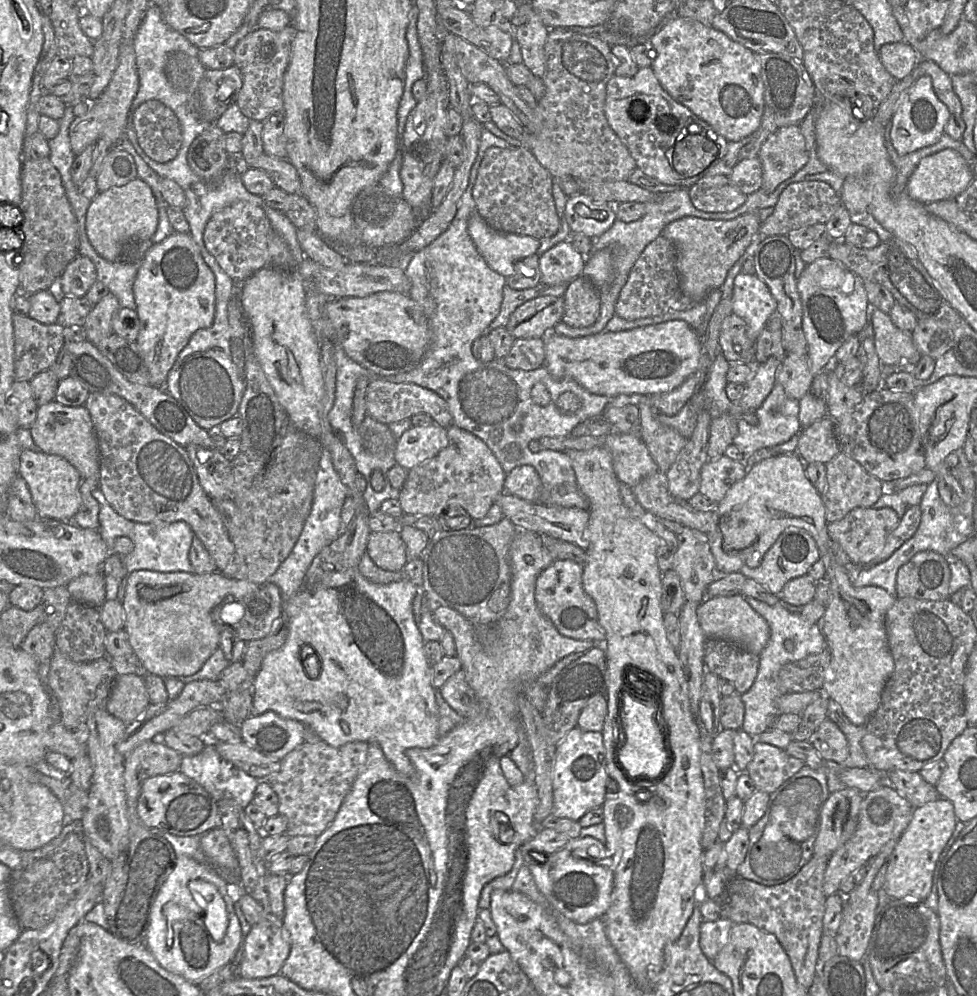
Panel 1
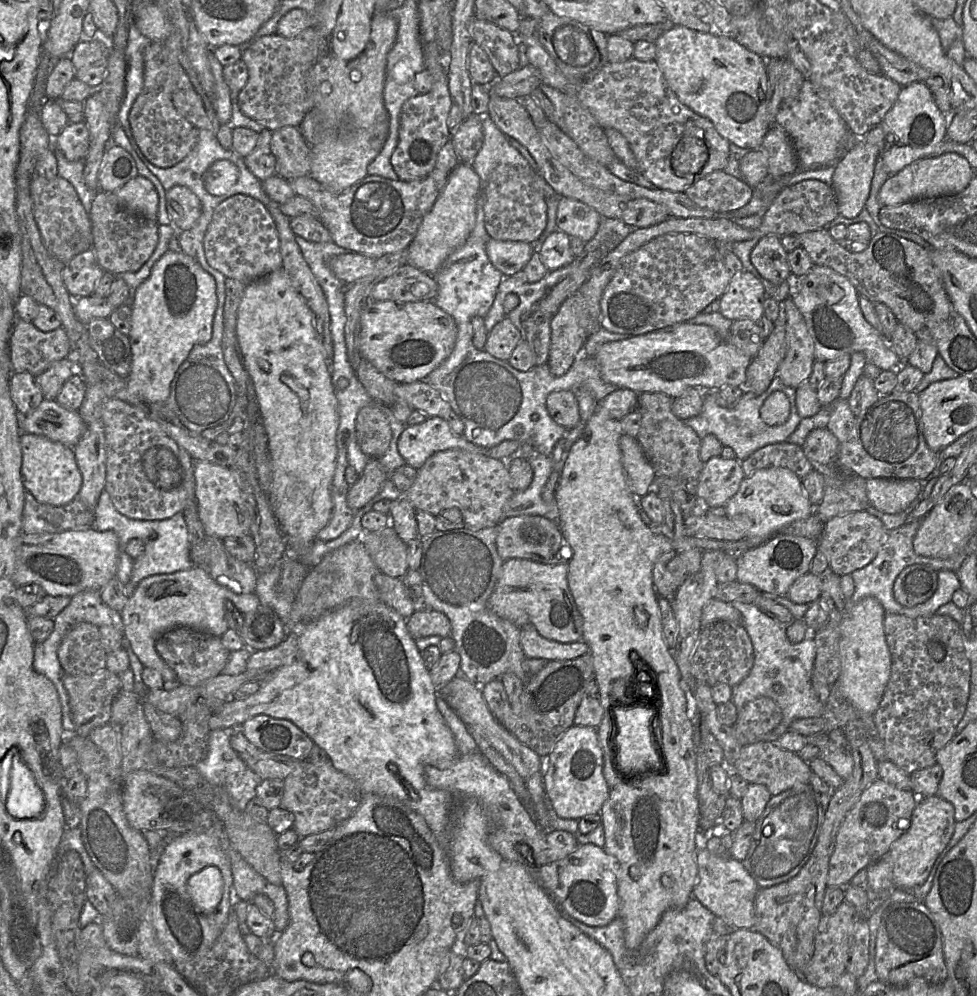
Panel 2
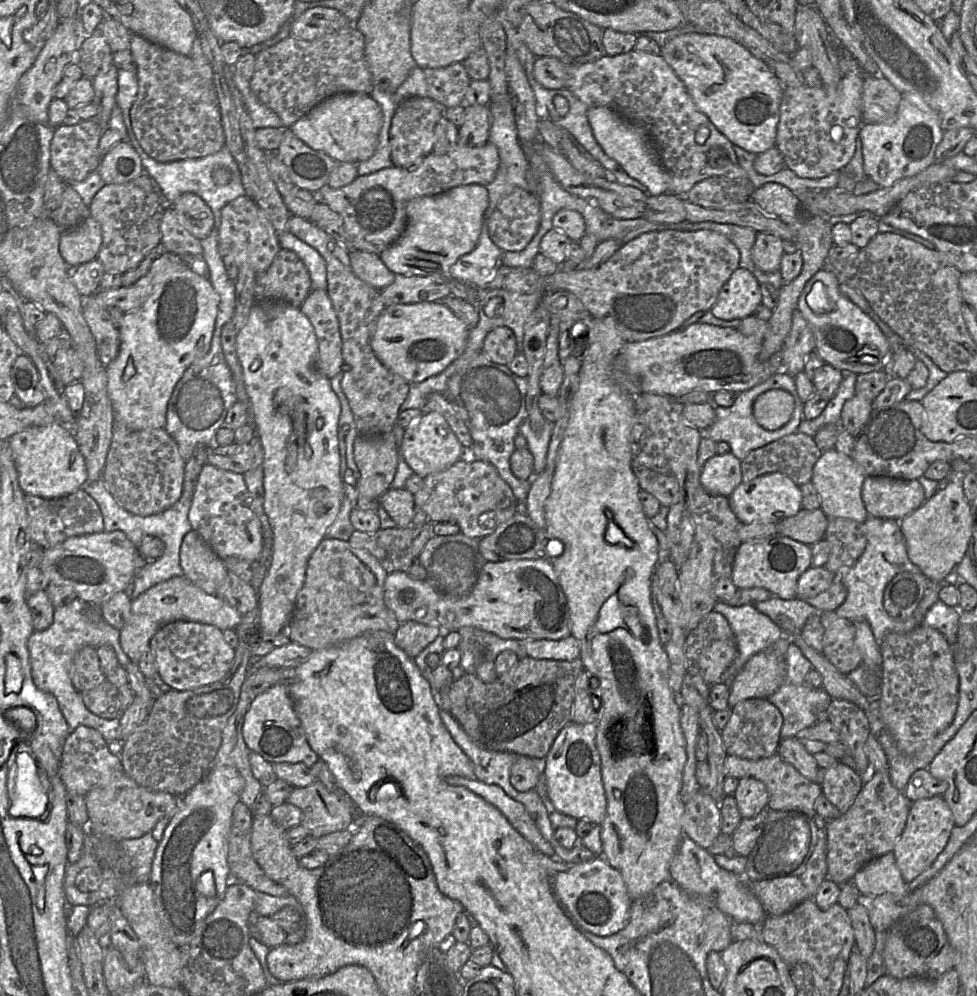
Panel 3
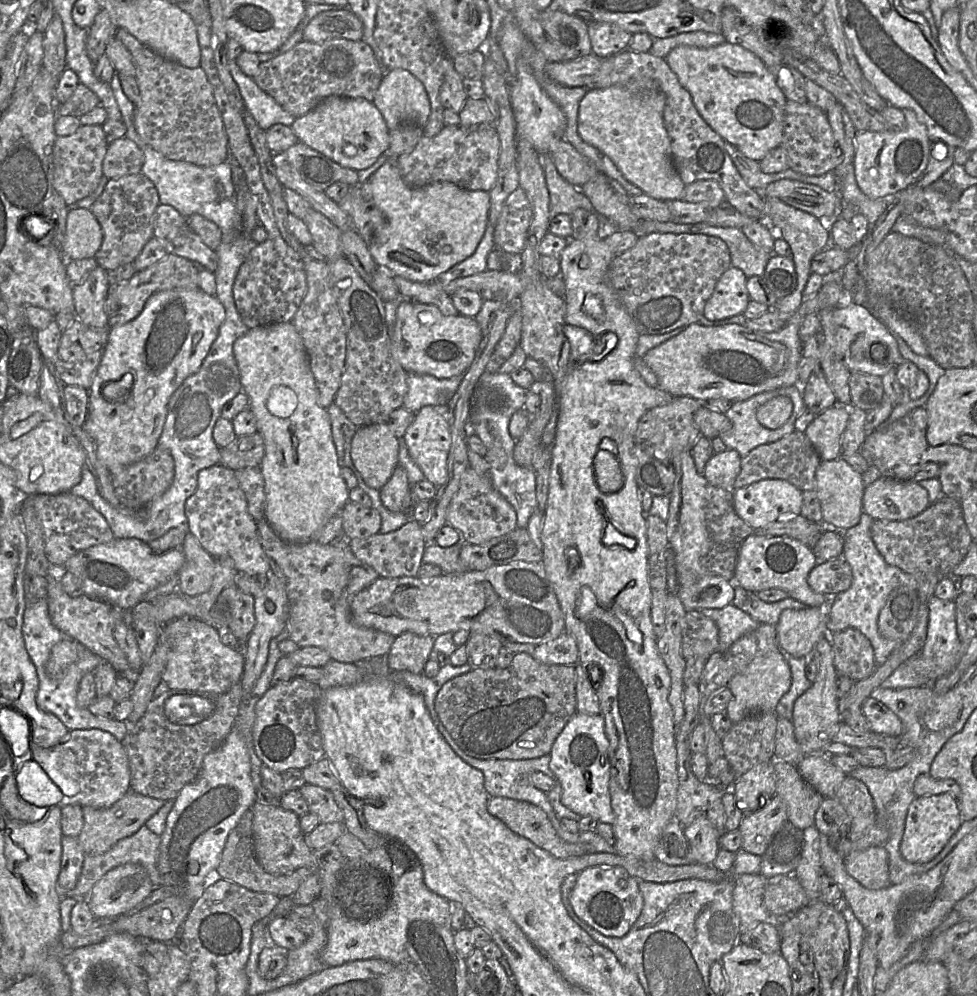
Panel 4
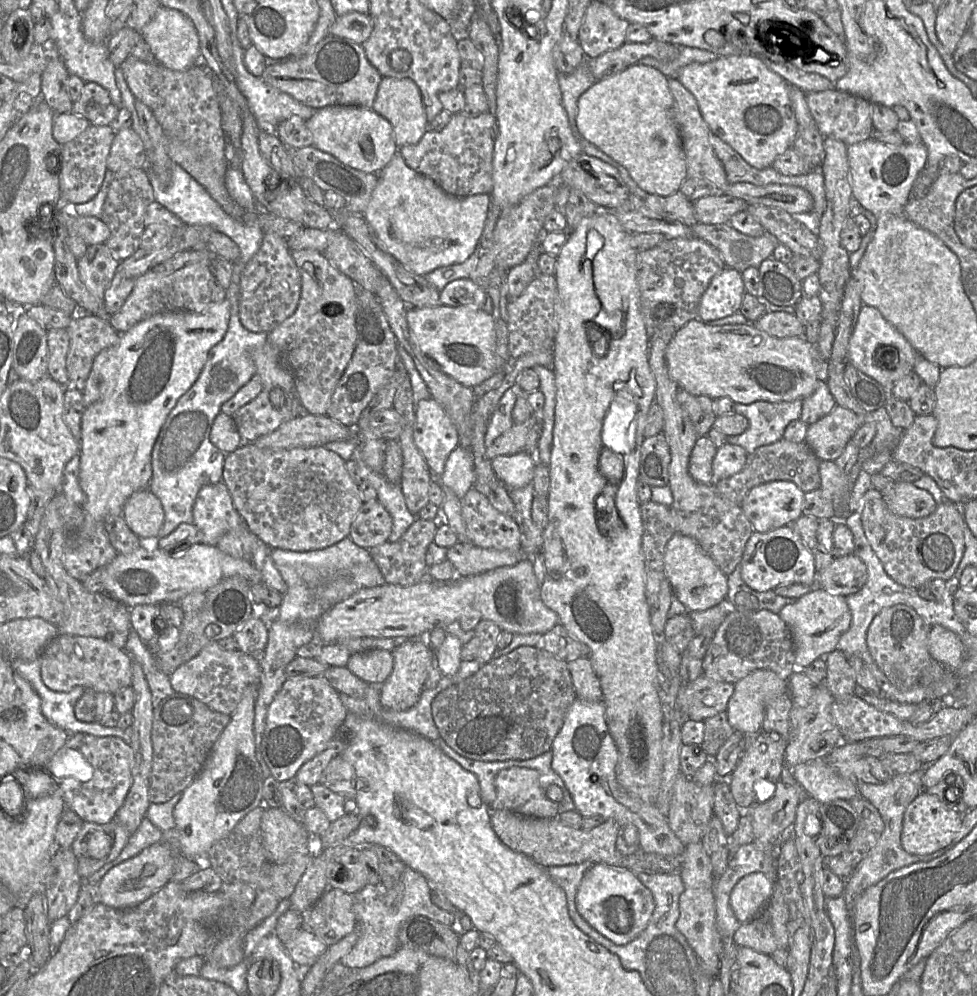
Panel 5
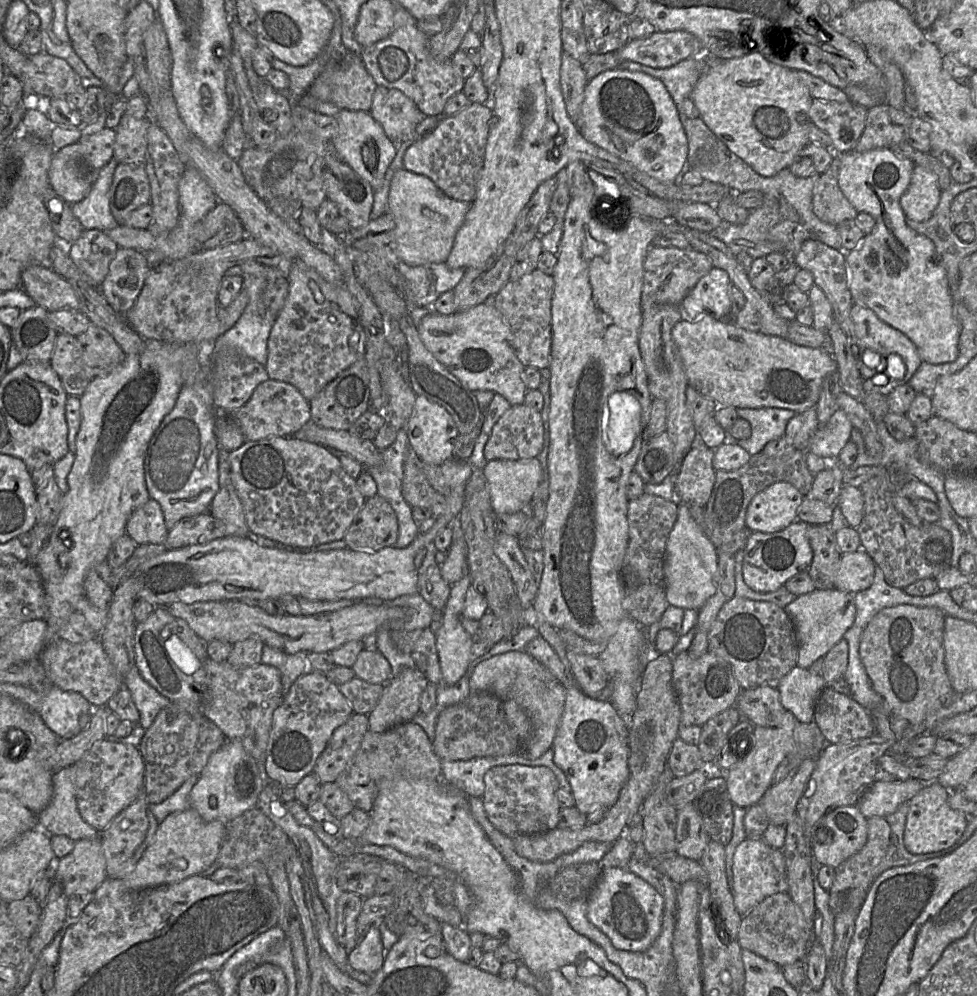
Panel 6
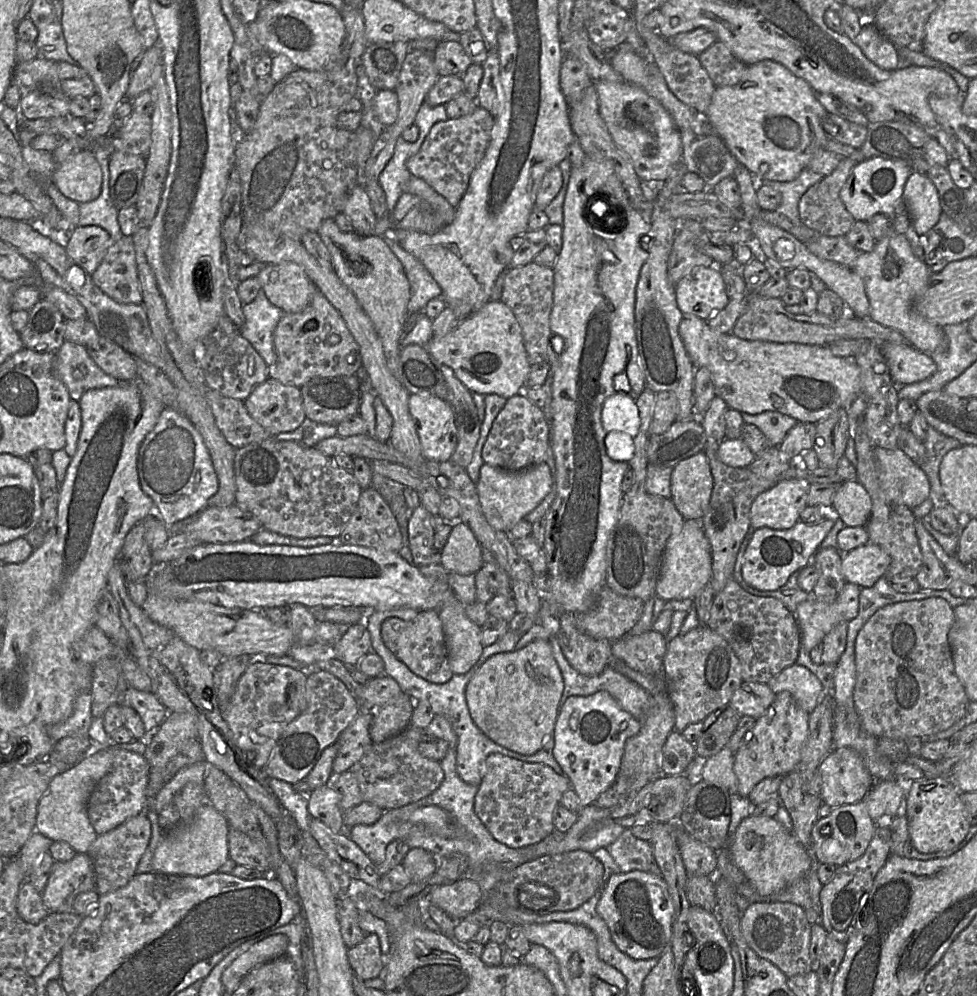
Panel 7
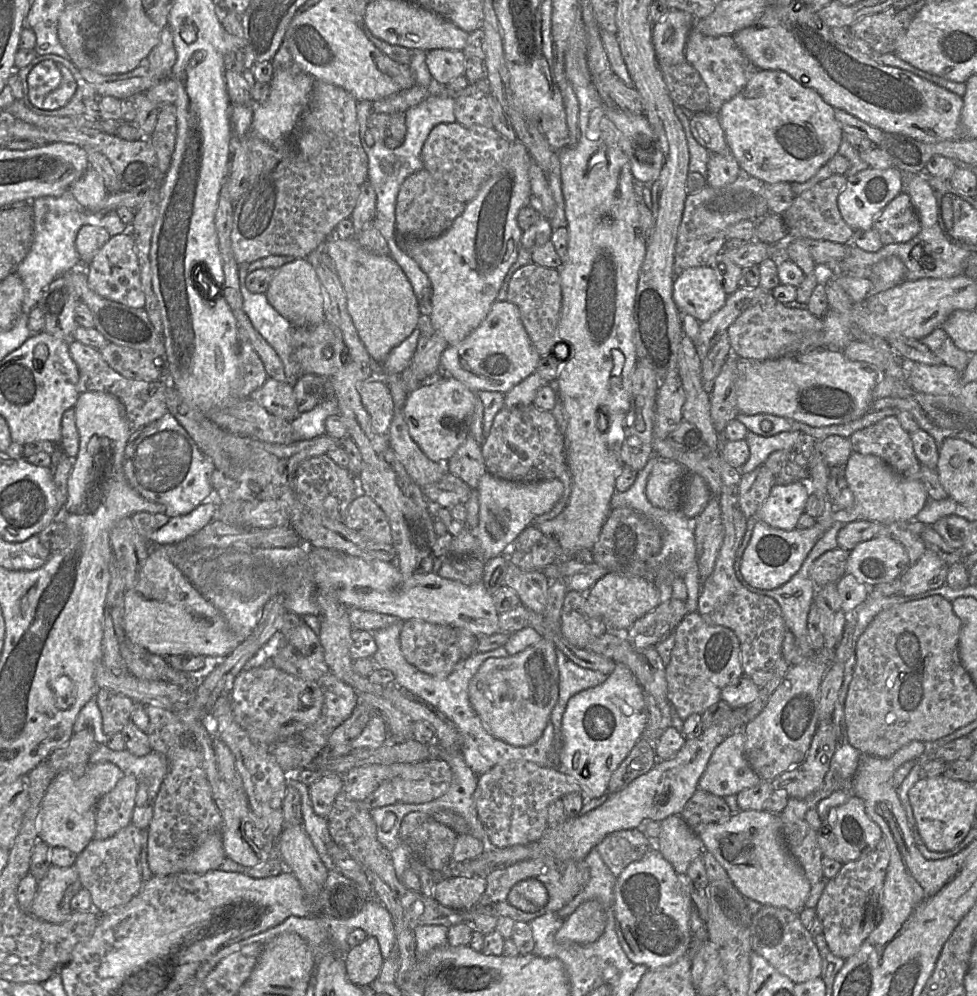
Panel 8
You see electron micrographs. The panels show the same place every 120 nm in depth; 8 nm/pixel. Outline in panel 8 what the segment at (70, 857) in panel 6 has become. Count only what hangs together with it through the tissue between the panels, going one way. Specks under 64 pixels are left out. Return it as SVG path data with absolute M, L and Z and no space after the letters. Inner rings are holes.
M51 865L46 875L38 881L30 914L52 923L66 921L73 913L71 900L81 888L82 884L74 865Z

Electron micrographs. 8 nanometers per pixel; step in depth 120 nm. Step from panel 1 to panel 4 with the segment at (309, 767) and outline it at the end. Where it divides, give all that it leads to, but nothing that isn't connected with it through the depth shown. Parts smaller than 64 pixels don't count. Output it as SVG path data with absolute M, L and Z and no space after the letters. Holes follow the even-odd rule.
M305 784L298 790L308 805L309 813L315 814L320 824L343 822L343 812L339 809L330 790L311 784Z

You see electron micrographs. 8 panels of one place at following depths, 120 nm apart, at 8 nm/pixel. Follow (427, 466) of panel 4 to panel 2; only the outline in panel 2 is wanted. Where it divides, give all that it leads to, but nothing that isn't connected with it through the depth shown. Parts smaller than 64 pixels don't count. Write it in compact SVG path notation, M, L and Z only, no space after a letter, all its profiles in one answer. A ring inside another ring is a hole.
M429 416L420 424L405 425L405 429L402 431L398 440L398 451L407 465L418 470L432 454L438 451L457 448L495 459L501 459L513 453L523 443L526 442L505 440L496 446L482 447L469 442L463 435L455 433L446 420L436 416Z

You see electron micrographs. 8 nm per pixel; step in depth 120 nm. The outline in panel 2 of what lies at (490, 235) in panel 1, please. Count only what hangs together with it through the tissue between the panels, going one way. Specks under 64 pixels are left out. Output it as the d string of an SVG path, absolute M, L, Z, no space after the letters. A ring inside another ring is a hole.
M490 238L486 244L486 253L499 271L512 276L523 270L533 255L533 249L528 242Z

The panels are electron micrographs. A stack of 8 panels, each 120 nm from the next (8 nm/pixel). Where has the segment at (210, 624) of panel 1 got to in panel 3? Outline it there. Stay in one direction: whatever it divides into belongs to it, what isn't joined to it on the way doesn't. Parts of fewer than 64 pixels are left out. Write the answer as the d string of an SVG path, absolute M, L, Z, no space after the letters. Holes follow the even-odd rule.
M185 576L170 578L149 588L132 600L131 615L120 633L120 645L133 663L150 648L150 641L163 625L177 620L187 620L213 625L221 631L235 628L242 615L216 594L207 594Z

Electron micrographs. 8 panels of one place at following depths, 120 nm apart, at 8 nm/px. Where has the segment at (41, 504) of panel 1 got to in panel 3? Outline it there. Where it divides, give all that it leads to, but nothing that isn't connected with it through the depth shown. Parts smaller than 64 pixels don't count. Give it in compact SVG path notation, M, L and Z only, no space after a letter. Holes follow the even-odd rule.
M58 422L32 426L12 435L7 444L13 455L21 490L44 499L61 498L88 482L85 459L81 454L70 427Z

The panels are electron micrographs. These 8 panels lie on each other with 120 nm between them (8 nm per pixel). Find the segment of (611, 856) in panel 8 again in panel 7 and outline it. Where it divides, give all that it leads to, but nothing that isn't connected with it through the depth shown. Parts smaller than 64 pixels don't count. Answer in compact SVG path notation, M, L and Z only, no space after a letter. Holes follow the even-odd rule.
M624 829L607 850L622 873L636 870L654 875L661 873L650 842L636 838L631 829Z

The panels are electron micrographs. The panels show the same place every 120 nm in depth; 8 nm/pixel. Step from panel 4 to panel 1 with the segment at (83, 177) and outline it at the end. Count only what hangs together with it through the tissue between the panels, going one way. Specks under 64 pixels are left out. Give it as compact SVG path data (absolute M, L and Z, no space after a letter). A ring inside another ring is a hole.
M124 42L120 45L118 65L112 75L108 87L95 101L90 102L89 111L76 117L69 127L70 145L75 156L91 144L96 144L100 137L119 142L125 135L128 113L139 88L139 76L136 67L134 42Z

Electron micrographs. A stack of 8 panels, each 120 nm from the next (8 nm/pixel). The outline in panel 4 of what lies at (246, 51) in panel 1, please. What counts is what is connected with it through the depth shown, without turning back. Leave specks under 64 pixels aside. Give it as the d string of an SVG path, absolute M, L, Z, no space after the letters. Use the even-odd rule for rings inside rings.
M343 38L318 43L301 41L287 52L269 61L261 62L259 72L254 76L258 86L296 118L300 118L311 111L330 95L365 98L373 102L382 78L383 72L372 48L363 40L352 41Z

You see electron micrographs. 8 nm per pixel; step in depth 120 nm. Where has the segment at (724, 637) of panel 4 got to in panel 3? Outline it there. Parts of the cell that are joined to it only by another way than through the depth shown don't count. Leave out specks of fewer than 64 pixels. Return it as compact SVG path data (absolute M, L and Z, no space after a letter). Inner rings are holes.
M717 601L712 611L725 617L736 640L737 656L727 669L730 675L737 675L754 654L784 635L775 622L752 605L732 606Z

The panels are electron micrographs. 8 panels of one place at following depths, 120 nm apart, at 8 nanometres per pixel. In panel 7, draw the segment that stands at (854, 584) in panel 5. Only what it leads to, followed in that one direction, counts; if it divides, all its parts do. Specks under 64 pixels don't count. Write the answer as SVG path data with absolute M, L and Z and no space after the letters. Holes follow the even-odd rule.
M867 542L849 552L843 552L841 569L846 582L867 588L885 575L890 561L890 556L882 548Z

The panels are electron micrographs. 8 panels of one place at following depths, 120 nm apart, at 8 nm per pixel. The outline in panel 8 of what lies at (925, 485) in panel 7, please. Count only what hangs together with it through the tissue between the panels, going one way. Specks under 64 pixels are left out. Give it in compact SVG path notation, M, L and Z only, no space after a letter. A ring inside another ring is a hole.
M853 452L845 463L844 477L854 494L854 504L847 509L835 509L833 523L872 520L883 525L911 522L930 500L921 480L907 479L896 473L881 458Z

